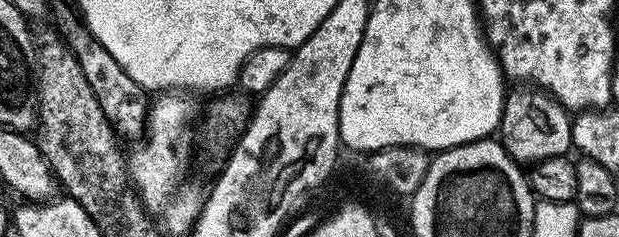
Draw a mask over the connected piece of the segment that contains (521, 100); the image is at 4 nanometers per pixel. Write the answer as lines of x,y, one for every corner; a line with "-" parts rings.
515,85
506,92
503,116
497,132
498,142
520,165
534,165
549,157
567,155
572,150
572,116
550,93
534,85

